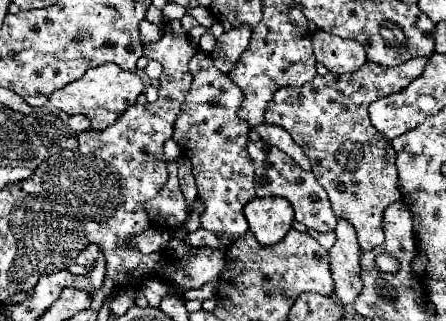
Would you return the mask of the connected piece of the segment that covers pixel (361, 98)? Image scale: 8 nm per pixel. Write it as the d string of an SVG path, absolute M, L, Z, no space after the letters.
M417 58L417 60L409 60L409 62L393 66L393 68L385 68L385 66L367 62L353 74L327 72L325 76L315 76L309 84L305 84L301 88L277 90L265 110L267 124L285 128L291 134L291 138L299 146L305 148L305 154L311 160L311 170L313 170L315 178L329 194L333 214L337 218L347 218L353 224L361 250L373 250L379 244L383 244L383 238L385 238L383 236L383 210L389 204L401 200L401 194L397 192L397 168L395 168L393 146L389 144L389 140L385 140L381 134L377 134L377 130L369 122L367 108L371 102L375 102L383 96L401 92L407 84L411 84L423 72L427 62L429 62L429 58L425 58L425 60Z

